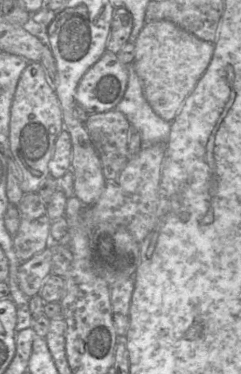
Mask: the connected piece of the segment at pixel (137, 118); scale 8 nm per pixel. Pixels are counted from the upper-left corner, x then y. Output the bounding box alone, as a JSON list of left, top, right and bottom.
[115,65,171,145]

